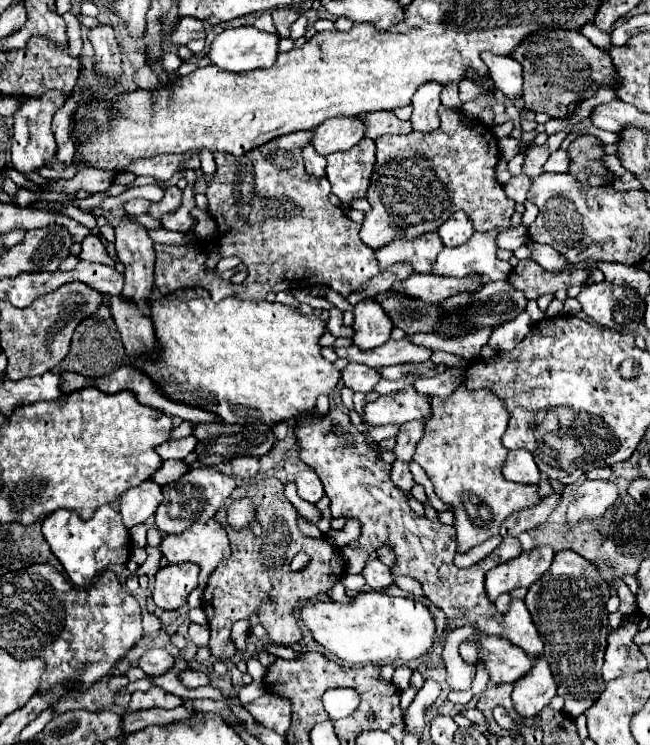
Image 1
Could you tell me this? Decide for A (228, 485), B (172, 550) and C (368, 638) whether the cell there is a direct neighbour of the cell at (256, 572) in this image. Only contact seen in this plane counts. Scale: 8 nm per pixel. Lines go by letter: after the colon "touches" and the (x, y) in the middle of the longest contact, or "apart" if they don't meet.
A: touches (231, 492)
B: touches (229, 547)
C: touches (300, 605)

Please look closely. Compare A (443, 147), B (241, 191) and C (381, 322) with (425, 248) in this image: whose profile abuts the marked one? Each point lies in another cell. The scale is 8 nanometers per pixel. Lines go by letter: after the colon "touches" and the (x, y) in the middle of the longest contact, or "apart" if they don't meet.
A: touches (404, 238)
B: touches (376, 260)
C: apart

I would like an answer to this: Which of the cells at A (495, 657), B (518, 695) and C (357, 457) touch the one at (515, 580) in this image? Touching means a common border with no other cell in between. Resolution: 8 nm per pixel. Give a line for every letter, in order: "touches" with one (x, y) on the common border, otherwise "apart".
A: apart
B: apart
C: touches (494, 567)

